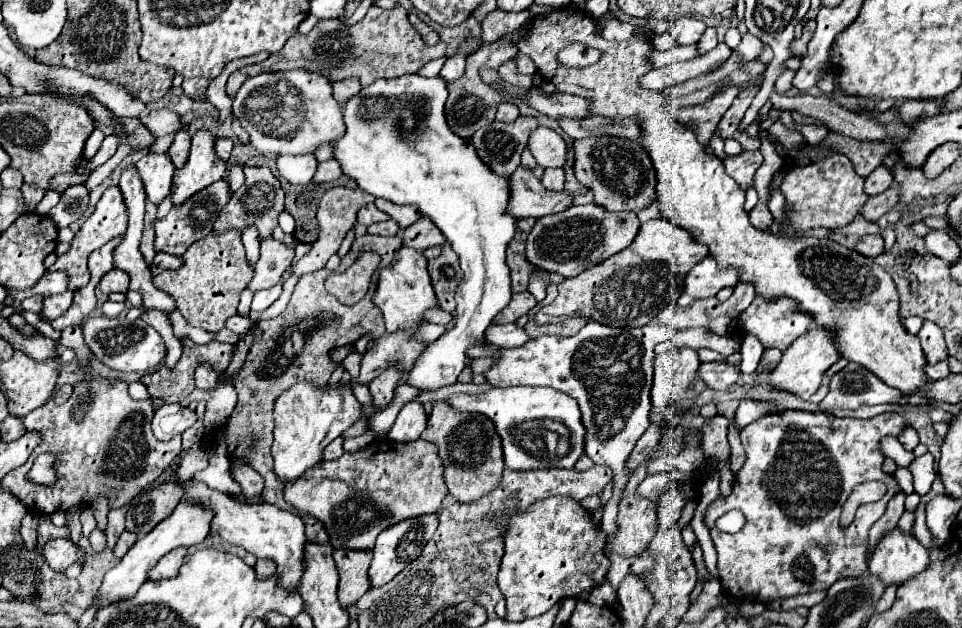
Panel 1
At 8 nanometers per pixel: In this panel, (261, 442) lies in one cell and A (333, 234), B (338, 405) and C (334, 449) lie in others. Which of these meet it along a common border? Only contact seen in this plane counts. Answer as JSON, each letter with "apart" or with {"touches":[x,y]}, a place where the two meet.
{"A":{"touches":[312,271]},"B":{"touches":[274,423]},"C":"apart"}

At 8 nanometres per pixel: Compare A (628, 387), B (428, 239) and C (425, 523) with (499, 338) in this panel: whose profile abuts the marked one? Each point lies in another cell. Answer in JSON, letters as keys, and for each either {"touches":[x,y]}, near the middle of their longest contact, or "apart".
{"A":{"touches":[517,346]},"B":"apart","C":"apart"}

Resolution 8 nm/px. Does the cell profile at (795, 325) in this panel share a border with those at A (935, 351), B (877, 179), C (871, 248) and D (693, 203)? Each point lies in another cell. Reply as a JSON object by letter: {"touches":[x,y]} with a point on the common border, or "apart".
{"A":"apart","B":"apart","C":"apart","D":{"touches":[793,301]}}

